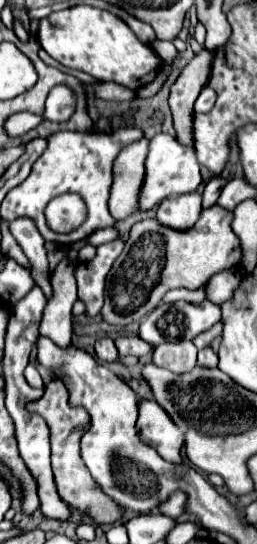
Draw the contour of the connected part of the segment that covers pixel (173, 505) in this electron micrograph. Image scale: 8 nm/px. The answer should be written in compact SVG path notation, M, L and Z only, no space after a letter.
M178 491L178 493L172 493L170 499L160 505L160 511L162 511L164 515L168 515L168 517L180 517L180 515L184 515L184 503L186 503L184 497L186 497L186 495L180 493L180 491Z

